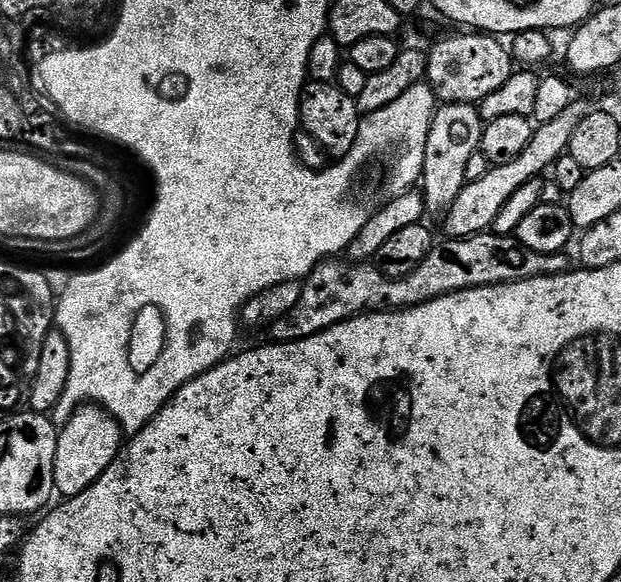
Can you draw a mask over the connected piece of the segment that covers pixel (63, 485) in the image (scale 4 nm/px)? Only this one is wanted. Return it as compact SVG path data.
M88 403L71 416L59 429L57 439L57 455L55 456L55 487L64 498L76 497L81 495L90 485L97 483L101 475L112 463L118 461L119 454L125 445L125 434L119 424L113 420L104 409Z

